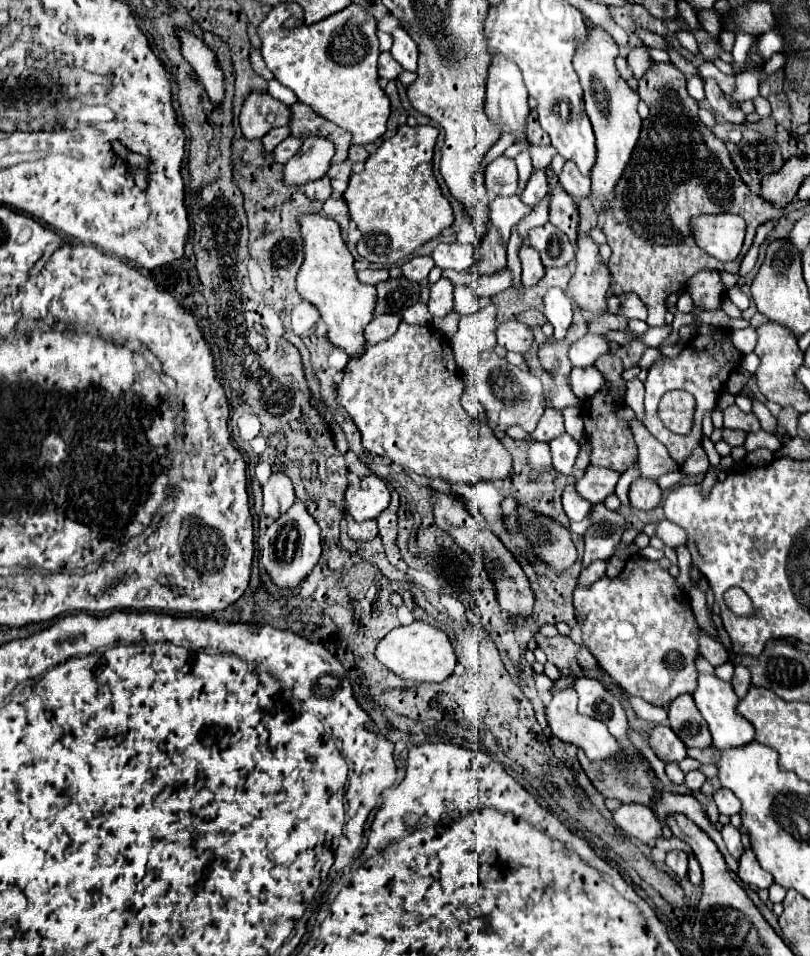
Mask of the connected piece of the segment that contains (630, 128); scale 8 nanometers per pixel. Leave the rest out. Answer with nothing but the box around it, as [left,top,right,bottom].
[573,26,641,208]

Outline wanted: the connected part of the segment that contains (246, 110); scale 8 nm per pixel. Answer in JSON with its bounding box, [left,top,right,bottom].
[239,92,291,140]

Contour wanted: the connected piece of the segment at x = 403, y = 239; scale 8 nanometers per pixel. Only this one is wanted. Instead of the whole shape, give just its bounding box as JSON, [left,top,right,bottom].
[345,126,453,266]

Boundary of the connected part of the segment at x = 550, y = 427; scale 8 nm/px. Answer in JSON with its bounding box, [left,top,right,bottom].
[531,408,565,442]

